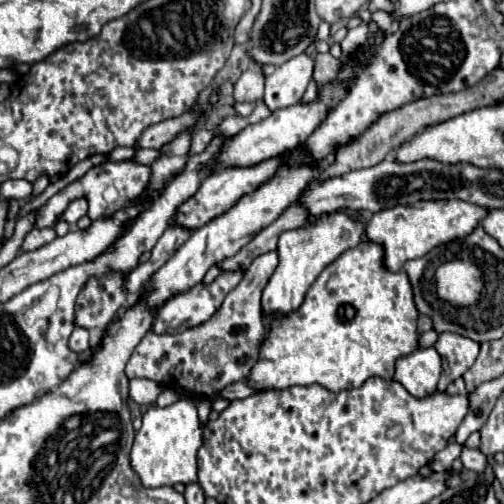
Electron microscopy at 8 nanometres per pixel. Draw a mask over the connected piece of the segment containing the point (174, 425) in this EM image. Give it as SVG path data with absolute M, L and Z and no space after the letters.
M178 400L172 406L160 408L150 406L142 416L142 426L136 432L132 450L130 450L130 466L140 476L140 482L146 488L174 486L196 482L196 452L202 444L202 422L198 420L196 406L190 400Z

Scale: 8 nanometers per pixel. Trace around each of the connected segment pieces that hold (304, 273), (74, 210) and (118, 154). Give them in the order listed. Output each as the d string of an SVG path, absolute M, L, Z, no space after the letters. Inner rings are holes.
M330 212L322 214L322 218L308 220L304 226L296 230L282 232L278 238L278 266L274 274L270 276L264 294L262 294L262 312L264 316L272 316L272 312L292 312L296 310L306 290L310 288L312 280L328 266L332 264L342 252L356 248L360 244L360 238L366 228L366 216L362 212L352 218L348 212ZM342 232L348 232L348 238L342 238Z
M74 200L74 202L70 202L68 210L60 218L64 218L70 226L74 226L86 214L86 210L88 210L88 204L84 204L84 200Z
M114 148L112 152L106 154L106 160L108 162L120 162L120 160L128 160L134 156L134 148Z

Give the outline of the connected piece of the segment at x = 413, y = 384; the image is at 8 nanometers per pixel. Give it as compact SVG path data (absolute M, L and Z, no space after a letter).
M418 348L396 362L394 380L400 382L412 396L426 398L436 392L442 372L442 360L434 348Z

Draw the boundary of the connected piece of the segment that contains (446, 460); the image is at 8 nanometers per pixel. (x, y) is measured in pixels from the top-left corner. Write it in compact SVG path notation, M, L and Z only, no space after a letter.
M452 442L452 444L448 444L442 452L438 452L436 456L434 456L434 460L432 460L432 470L434 472L444 472L444 470L448 470L450 466L452 466L452 462L460 456L460 452L462 452L462 446L458 444L458 442Z

